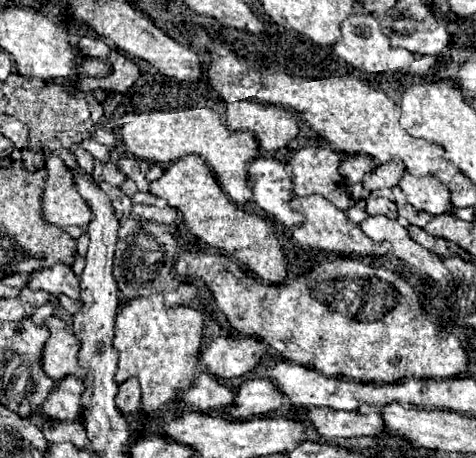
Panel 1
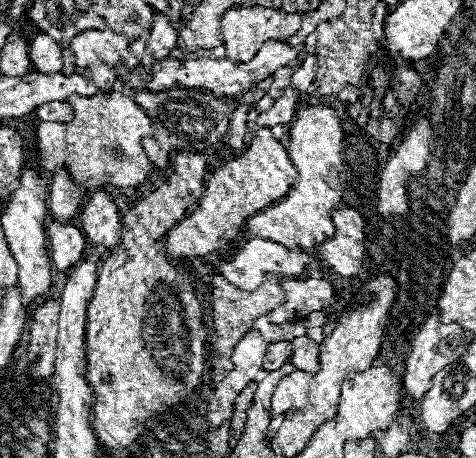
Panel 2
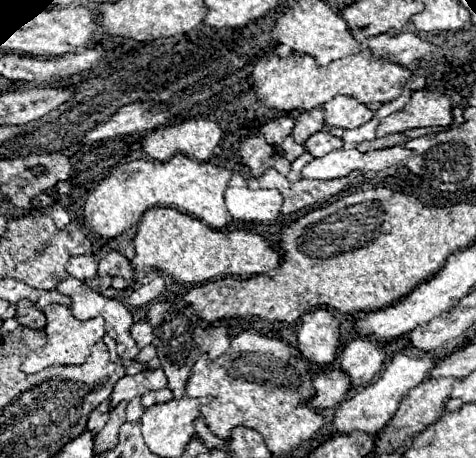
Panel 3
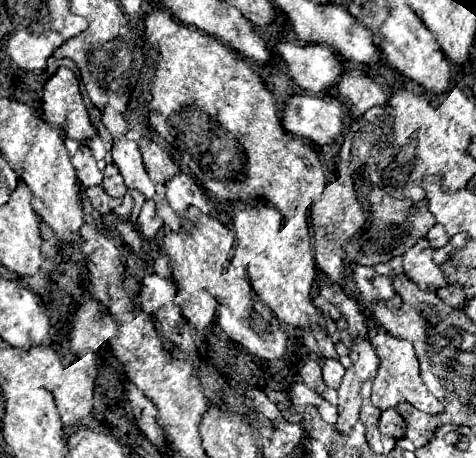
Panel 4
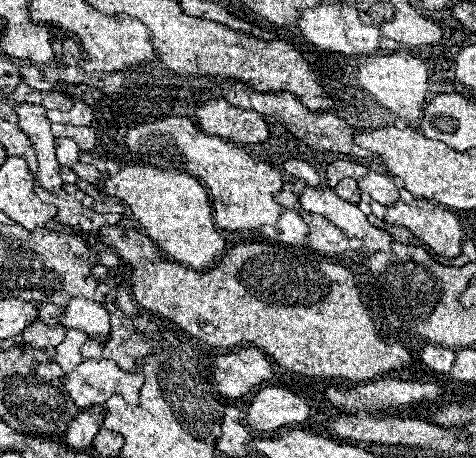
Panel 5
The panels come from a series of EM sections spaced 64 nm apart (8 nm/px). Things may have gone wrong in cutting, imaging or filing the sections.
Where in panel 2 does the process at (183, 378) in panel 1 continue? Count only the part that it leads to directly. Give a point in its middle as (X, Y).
(102, 147)

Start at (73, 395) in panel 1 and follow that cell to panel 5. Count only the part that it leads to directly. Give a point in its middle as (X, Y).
(89, 422)

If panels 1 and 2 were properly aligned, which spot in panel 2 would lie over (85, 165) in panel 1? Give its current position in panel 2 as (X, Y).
(293, 59)

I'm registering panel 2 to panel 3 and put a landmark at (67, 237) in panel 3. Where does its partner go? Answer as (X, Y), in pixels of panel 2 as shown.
(329, 81)

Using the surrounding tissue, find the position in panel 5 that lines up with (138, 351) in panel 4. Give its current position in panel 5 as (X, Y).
(235, 45)

